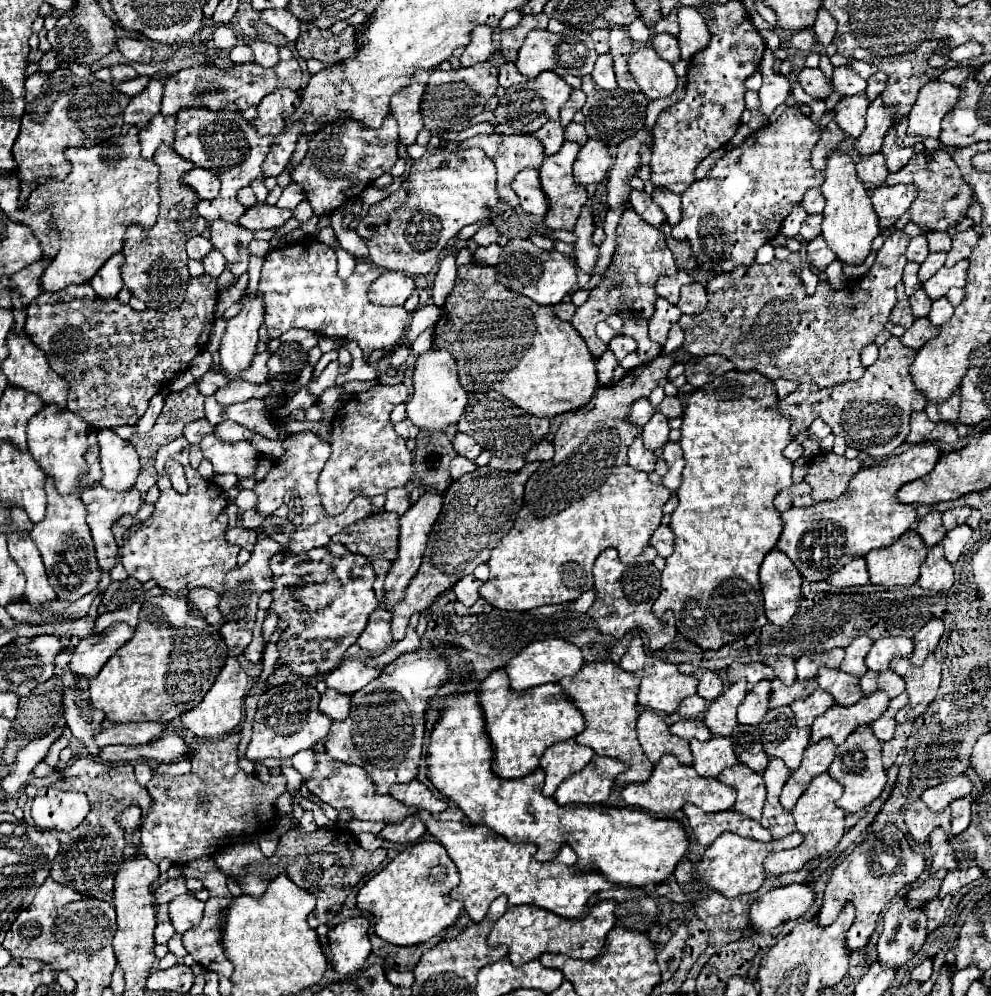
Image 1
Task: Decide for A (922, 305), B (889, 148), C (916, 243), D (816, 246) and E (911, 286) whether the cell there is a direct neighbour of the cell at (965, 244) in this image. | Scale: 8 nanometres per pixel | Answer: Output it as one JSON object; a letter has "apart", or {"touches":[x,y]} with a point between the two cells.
{"A":"apart","B":"apart","C":"apart","D":"apart","E":"apart"}

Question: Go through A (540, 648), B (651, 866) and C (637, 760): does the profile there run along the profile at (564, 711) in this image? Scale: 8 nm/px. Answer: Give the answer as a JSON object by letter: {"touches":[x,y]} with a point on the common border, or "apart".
{"A":{"touches":[526,689]},"B":{"touches":[493,748]},"C":{"touches":[576,706]}}

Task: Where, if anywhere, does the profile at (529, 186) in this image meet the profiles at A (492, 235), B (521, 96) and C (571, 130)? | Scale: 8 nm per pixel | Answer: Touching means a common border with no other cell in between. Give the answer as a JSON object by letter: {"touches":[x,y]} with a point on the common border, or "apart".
{"A":"apart","B":"apart","C":"apart"}

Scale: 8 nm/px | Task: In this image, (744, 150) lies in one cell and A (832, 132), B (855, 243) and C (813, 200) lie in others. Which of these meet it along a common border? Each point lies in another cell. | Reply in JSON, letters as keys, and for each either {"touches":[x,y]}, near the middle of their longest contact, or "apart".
{"A":{"touches":[811,152]},"B":{"touches":[823,178]},"C":{"touches":[806,191]}}

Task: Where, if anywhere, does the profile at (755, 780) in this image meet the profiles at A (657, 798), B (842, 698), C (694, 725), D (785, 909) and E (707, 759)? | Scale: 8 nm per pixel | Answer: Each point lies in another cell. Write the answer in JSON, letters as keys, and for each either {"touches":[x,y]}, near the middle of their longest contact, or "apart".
{"A":{"touches":[731,787]},"B":"apart","C":"apart","D":"apart","E":{"touches":[727,767]}}

